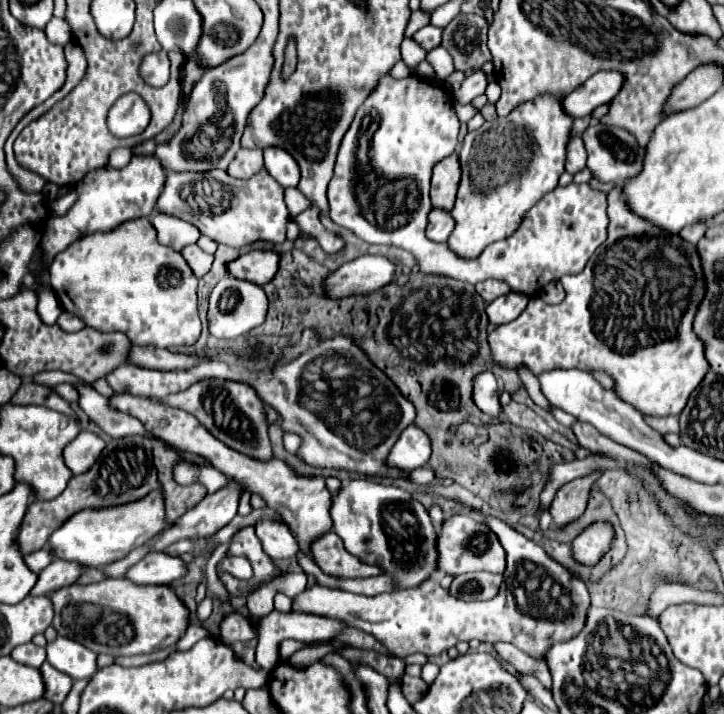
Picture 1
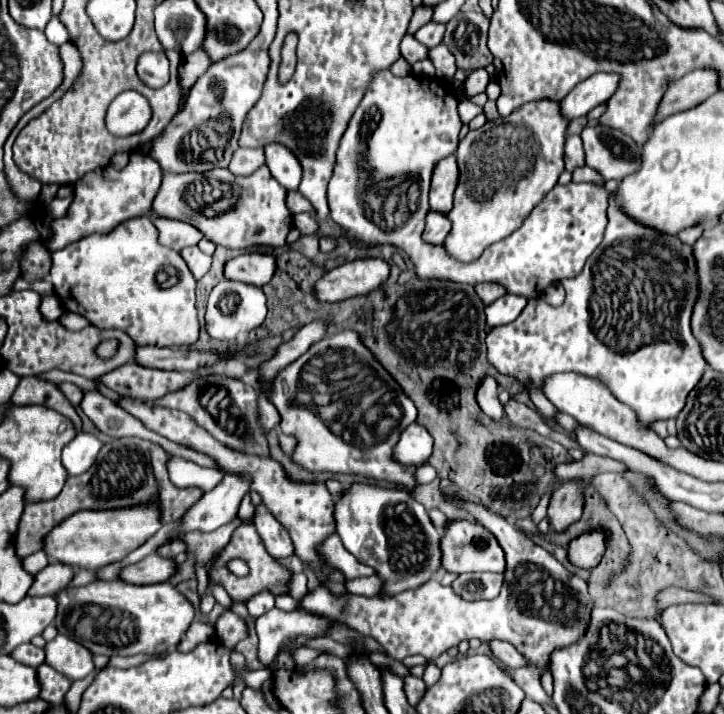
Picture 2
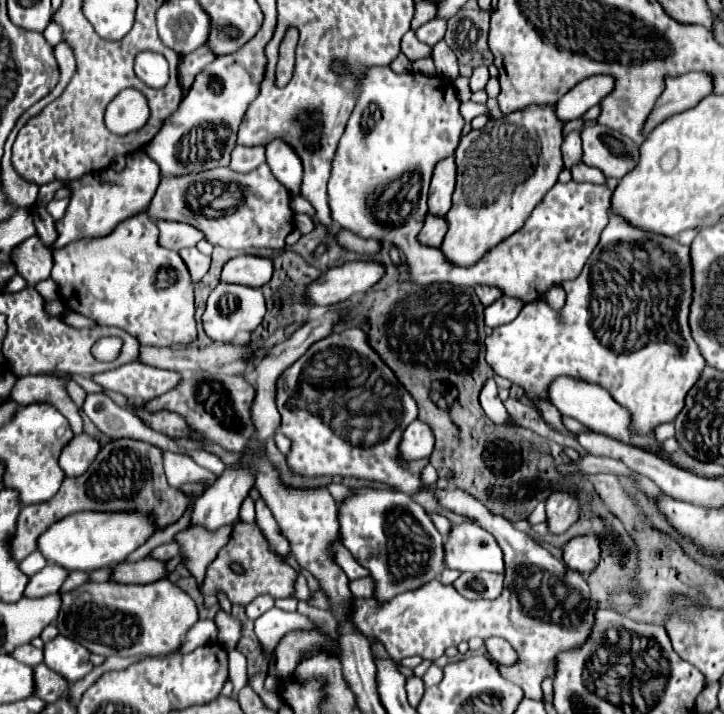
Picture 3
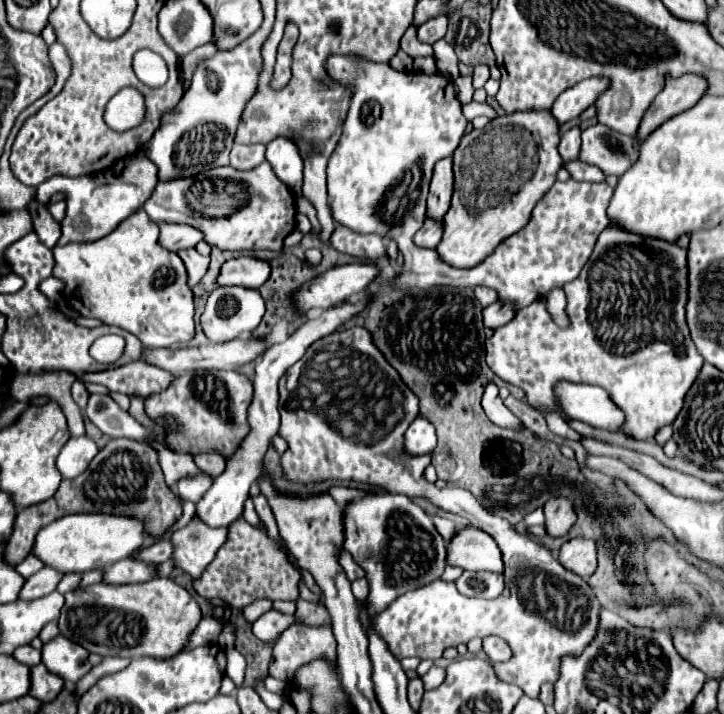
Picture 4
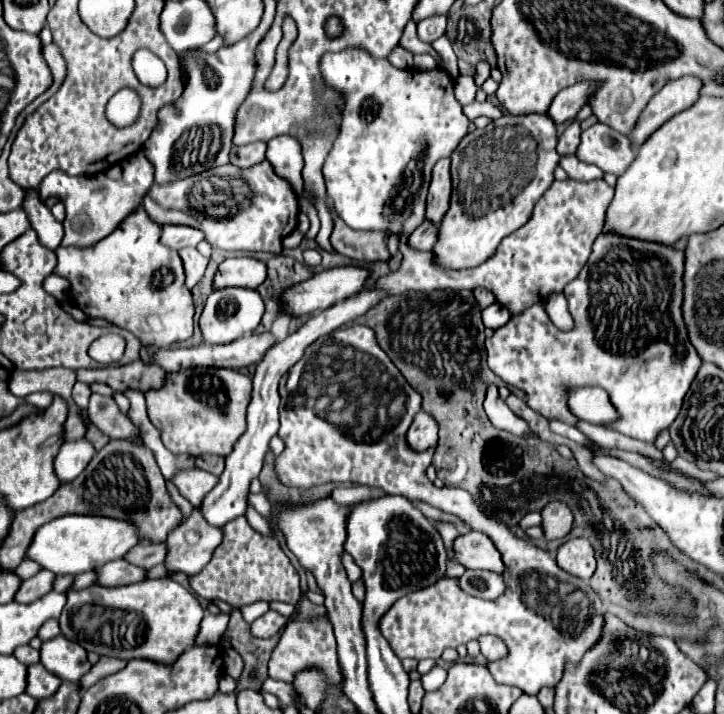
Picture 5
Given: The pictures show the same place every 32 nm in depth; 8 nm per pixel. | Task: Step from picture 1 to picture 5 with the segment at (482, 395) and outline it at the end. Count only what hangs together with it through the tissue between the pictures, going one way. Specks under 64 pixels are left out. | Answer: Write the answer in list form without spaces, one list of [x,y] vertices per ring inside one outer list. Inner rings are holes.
[[[492,384],[488,386],[488,392],[486,392],[486,398],[484,398],[484,410],[490,418],[490,422],[500,428],[500,430],[508,430],[516,436],[526,436],[526,434],[532,434],[528,424],[524,424],[524,420],[520,420],[508,406],[506,402],[498,396],[498,388]]]

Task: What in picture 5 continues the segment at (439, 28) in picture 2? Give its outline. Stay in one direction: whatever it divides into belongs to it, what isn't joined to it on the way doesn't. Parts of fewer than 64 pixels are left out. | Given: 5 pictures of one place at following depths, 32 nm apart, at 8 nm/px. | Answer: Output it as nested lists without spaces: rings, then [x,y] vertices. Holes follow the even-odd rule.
[[[430,16],[418,22],[418,38],[432,44],[436,38],[446,34],[446,16]]]

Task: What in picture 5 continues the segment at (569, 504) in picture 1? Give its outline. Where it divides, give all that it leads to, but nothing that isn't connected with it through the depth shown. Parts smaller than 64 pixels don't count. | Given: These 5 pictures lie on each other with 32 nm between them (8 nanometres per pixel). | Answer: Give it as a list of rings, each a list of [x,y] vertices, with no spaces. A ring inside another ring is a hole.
[[[552,502],[552,504],[546,504],[544,510],[542,510],[542,528],[544,528],[544,536],[548,540],[556,540],[556,538],[564,538],[570,528],[572,528],[572,522],[574,522],[574,516],[572,516],[572,510],[568,510],[566,504],[560,504],[560,502]]]

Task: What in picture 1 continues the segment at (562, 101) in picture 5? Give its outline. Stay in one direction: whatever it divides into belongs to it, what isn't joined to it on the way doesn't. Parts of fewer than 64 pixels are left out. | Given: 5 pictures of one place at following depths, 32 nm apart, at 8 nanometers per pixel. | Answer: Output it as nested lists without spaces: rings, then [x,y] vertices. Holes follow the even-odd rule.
[[[600,70],[564,98],[564,110],[572,118],[590,116],[594,108],[608,104],[622,88],[624,74],[612,70]]]

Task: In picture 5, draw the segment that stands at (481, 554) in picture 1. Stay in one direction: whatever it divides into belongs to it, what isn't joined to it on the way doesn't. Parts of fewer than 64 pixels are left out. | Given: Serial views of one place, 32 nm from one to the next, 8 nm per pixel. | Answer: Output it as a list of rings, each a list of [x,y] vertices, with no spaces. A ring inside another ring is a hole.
[[[470,530],[454,540],[452,560],[468,570],[490,570],[498,574],[504,572],[504,562],[494,542],[476,530]]]

